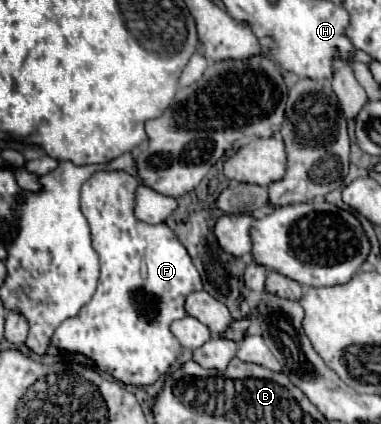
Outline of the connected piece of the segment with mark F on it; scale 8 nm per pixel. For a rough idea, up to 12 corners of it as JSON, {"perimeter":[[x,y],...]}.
{"perimeter":[[96,172],[82,212],[98,288],[52,350],[150,386],[182,354],[170,324],[202,290],[138,178]]}

